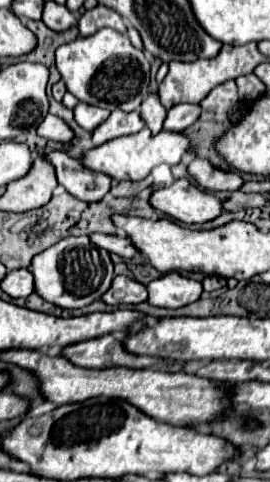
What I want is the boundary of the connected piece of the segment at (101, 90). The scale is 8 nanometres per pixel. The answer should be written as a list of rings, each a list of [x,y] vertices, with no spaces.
[[[103,29],[91,37],[77,37],[75,41],[59,47],[55,61],[57,71],[67,85],[67,91],[83,103],[109,111],[135,111],[149,95],[149,61],[143,51],[135,49],[129,43],[127,35],[121,35],[117,31]]]

